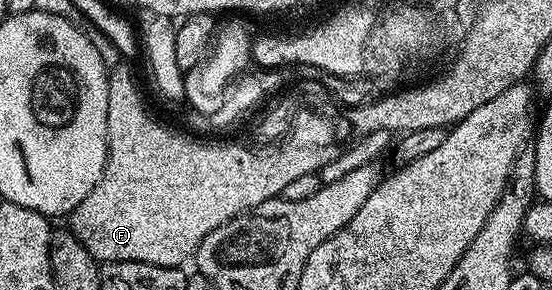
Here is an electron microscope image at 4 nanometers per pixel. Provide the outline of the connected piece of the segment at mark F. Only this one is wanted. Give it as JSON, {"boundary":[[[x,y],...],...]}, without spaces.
{"boundary":[[[121,64],[109,71],[108,156],[102,178],[68,216],[68,229],[99,263],[143,262],[181,267],[186,264],[182,262],[193,259],[208,232],[220,228],[220,224],[237,214],[264,204],[264,200],[279,197],[288,183],[280,176],[281,169],[270,170],[270,154],[252,154],[250,148],[232,146],[228,140],[190,139],[186,134],[161,126],[146,111],[142,94],[126,66],[129,65]]]}

